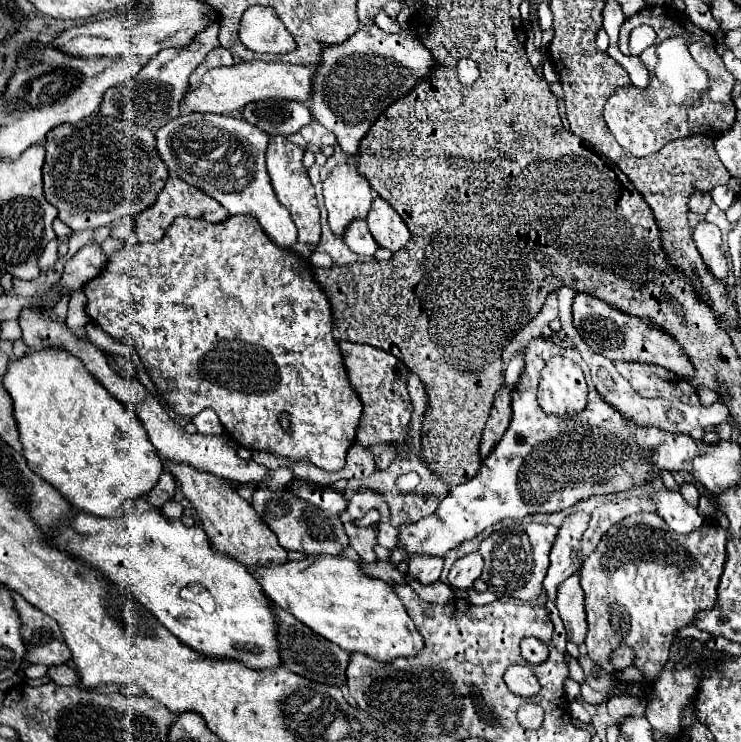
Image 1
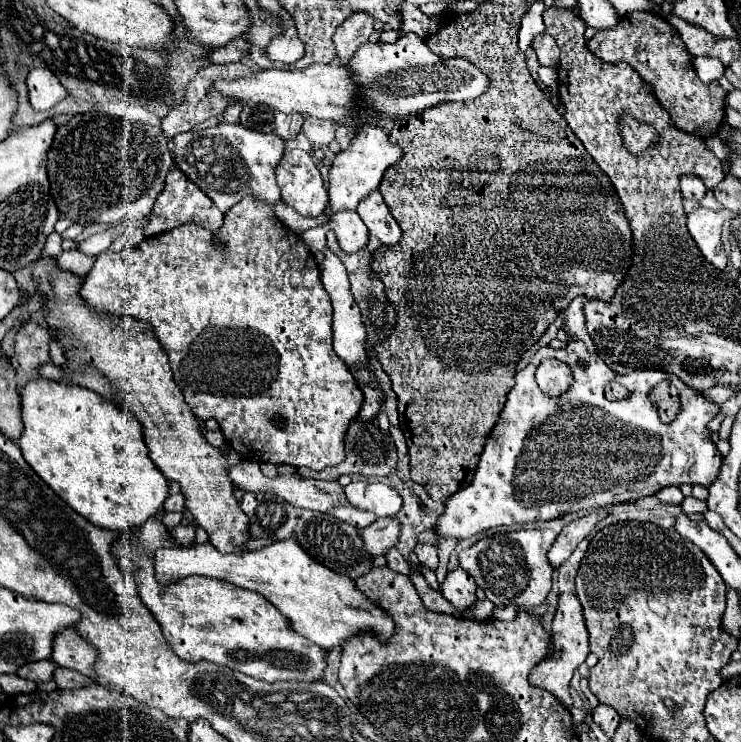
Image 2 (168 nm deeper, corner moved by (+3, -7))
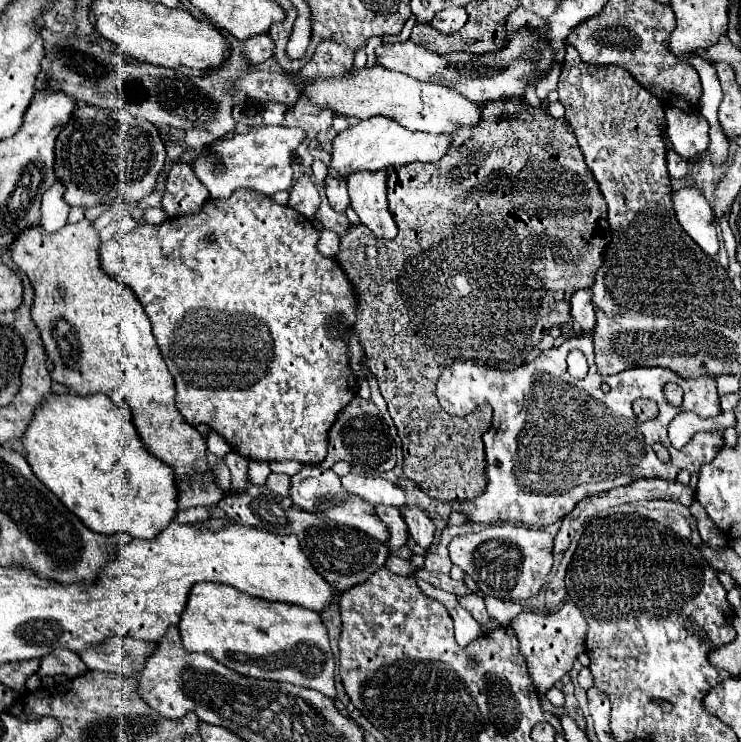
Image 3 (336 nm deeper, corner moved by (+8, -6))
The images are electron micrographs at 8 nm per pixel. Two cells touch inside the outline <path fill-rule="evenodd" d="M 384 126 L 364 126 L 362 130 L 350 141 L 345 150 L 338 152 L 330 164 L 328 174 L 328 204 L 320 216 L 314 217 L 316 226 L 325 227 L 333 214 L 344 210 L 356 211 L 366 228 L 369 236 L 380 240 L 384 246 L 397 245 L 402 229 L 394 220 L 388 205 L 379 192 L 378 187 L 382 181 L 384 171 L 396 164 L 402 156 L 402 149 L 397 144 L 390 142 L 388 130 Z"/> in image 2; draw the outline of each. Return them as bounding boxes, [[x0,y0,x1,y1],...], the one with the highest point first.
[[314,126,402,227],[355,190,402,246]]

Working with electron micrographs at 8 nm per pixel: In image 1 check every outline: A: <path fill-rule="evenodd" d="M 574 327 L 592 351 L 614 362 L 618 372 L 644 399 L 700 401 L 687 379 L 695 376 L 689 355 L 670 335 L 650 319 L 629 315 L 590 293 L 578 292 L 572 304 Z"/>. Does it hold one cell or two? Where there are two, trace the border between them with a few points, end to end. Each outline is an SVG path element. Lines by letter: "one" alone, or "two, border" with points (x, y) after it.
A: two, border (614, 362), (618, 359), (658, 364), (680, 374), (686, 379)

